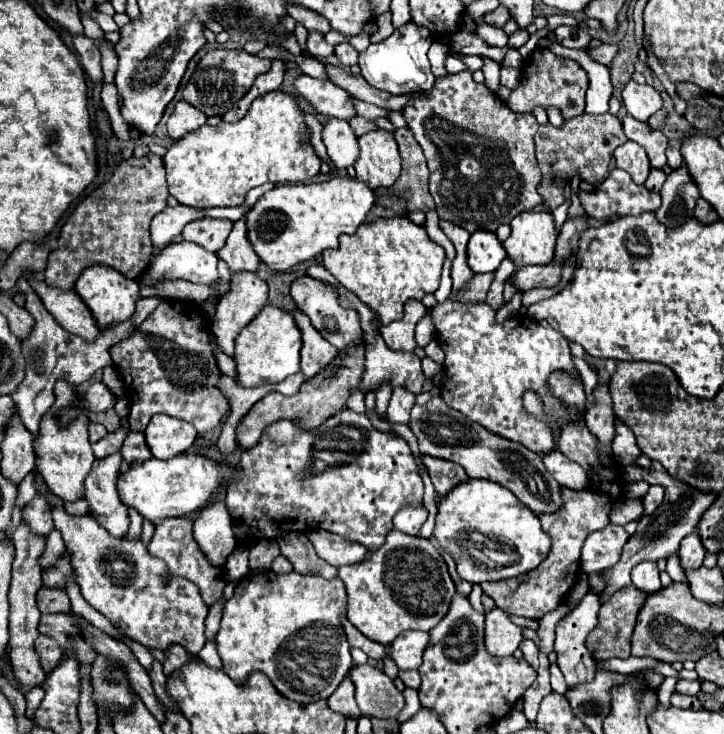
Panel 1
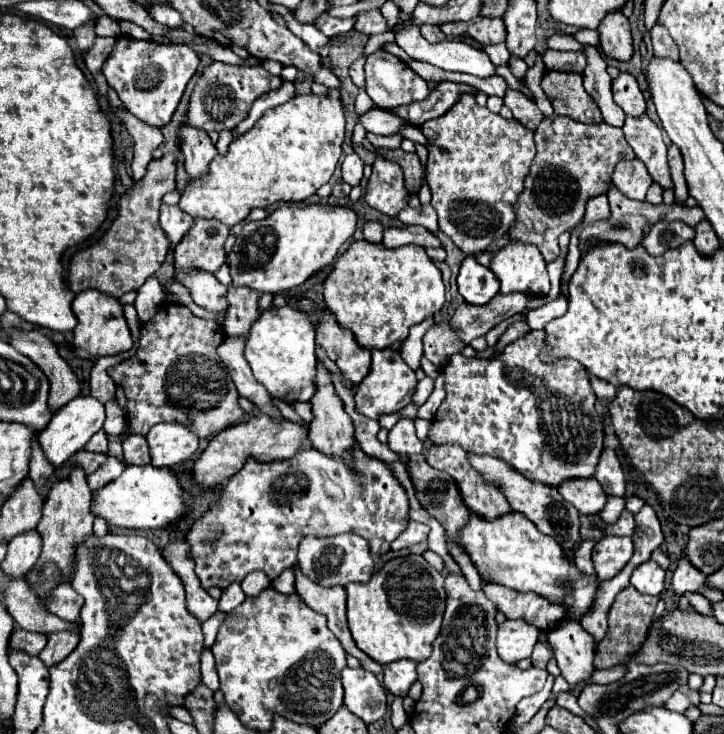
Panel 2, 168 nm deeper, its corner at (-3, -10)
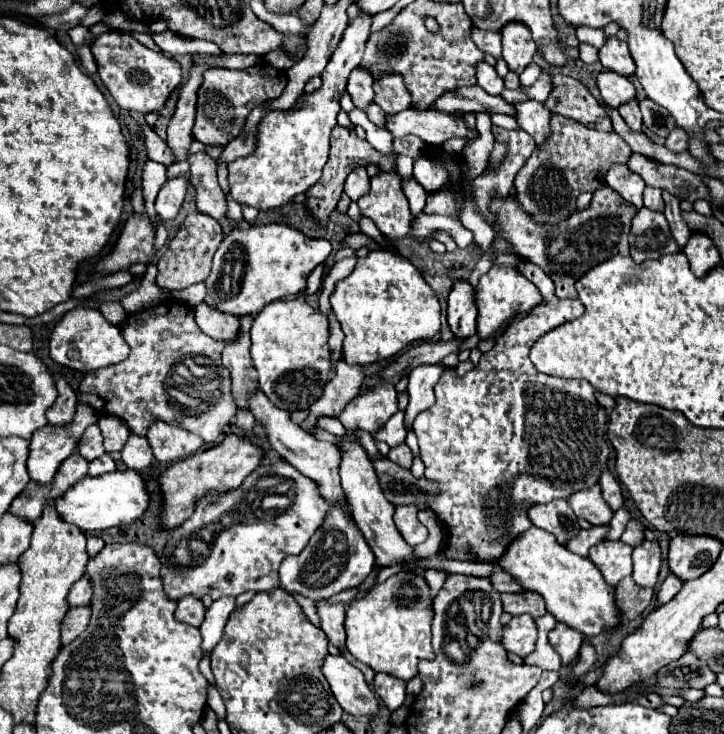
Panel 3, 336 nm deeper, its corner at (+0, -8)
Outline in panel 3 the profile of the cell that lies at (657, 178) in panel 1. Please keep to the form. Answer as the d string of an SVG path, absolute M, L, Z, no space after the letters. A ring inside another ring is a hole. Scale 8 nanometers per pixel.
M648 186L648 188L644 190L644 206L650 208L650 210L658 210L658 212L662 212L662 208L664 208L664 200L662 200L662 194L660 194L658 188Z

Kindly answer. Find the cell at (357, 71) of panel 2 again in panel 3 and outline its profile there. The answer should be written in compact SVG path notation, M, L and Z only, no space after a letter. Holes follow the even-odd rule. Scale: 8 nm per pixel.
M356 66L350 72L346 90L348 90L348 94L350 94L350 98L352 98L356 108L366 108L372 102L372 98L374 98L372 82L374 82L374 78L372 78L372 74L366 68Z

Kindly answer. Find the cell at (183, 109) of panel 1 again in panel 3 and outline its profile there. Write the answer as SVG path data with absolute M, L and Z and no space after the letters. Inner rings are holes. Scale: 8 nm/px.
M202 150L202 152L190 154L188 162L190 162L190 182L196 188L198 210L214 216L222 224L224 232L230 232L224 224L226 198L216 180L216 160Z

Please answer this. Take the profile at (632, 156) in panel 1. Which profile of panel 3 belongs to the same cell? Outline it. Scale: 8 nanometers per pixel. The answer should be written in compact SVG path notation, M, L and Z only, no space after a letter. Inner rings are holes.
M614 164L606 174L606 182L610 188L620 192L626 202L634 204L638 210L642 208L642 192L646 182L642 182L642 176L632 172L626 164Z

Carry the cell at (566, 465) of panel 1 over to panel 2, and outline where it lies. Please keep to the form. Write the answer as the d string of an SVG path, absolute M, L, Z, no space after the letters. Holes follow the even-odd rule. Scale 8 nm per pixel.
M595 478L563 482L559 486L559 494L581 514L599 514L607 504L607 494Z

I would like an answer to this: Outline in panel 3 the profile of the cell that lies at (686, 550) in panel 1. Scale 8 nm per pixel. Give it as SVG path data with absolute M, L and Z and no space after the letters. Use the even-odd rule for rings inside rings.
M668 574L668 578L662 582L660 590L658 590L658 602L660 604L666 604L670 602L680 590L682 590L682 580L676 576L676 574Z

